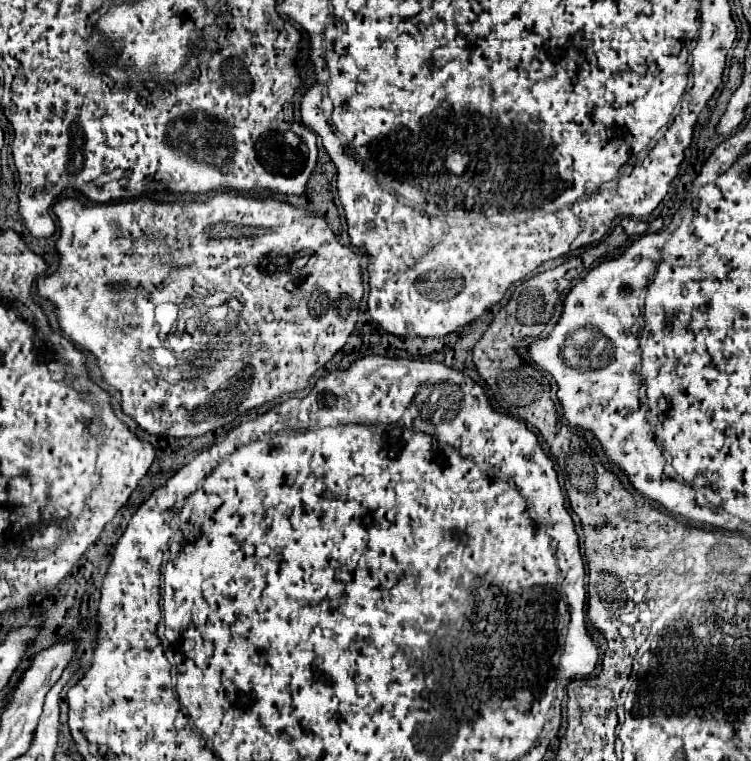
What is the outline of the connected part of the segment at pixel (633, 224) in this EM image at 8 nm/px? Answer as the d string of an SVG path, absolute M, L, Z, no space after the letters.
M621 219L621 227L623 227L623 233L625 233L627 237L643 235L643 233L647 233L647 229L649 229L647 221L641 221L641 219Z

